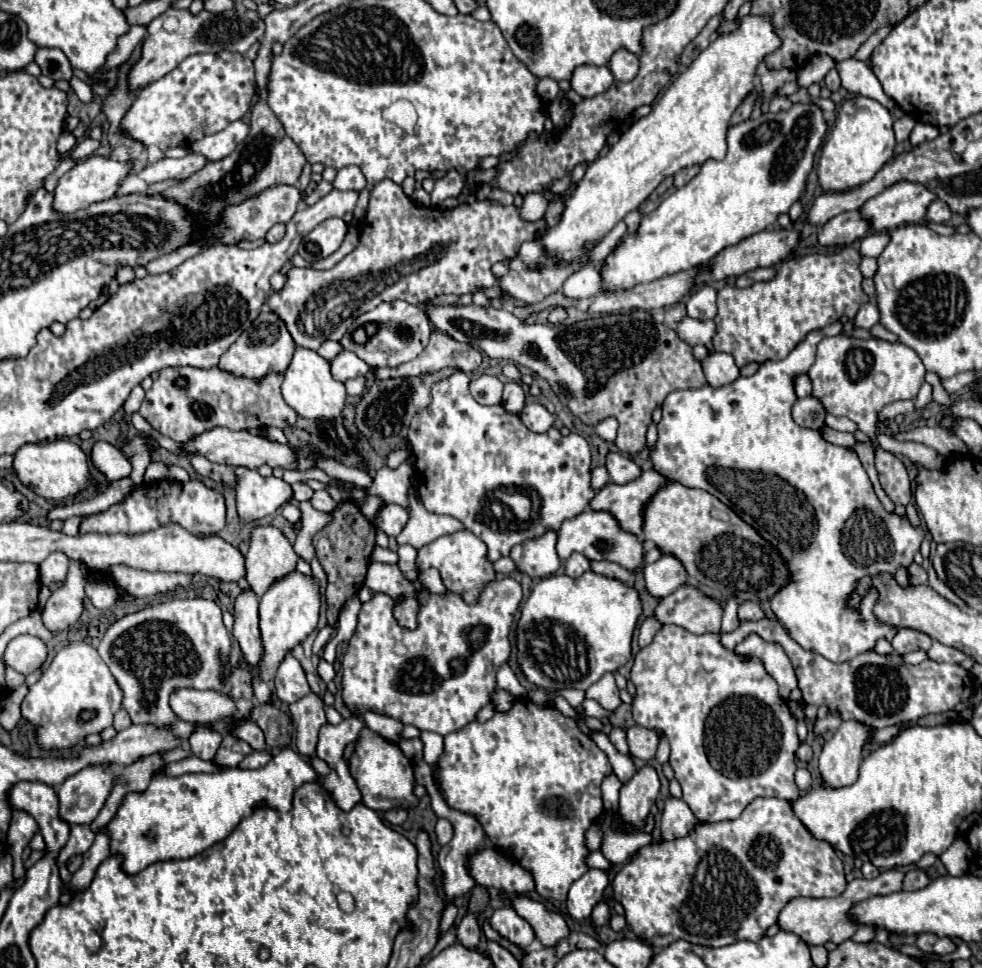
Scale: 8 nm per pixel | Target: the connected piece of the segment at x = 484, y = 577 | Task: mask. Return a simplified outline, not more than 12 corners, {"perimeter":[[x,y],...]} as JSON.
{"perimeter":[[468,530],[418,550],[416,570],[476,604],[496,580],[486,544]]}

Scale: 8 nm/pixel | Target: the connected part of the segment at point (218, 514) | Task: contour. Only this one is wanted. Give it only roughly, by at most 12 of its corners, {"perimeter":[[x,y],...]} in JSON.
{"perimeter":[[198,480],[138,486],[80,532],[136,534],[178,522],[216,534],[226,508]]}

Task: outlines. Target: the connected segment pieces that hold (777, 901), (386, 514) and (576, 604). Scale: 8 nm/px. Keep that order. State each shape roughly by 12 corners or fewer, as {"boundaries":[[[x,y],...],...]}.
{"boundaries":[[[788,800],[638,848],[614,900],[648,946],[760,940],[846,890]],[[384,502],[374,518],[376,530],[398,536],[408,520],[402,506]],[[542,578],[518,662],[544,690],[586,690],[632,654],[632,584]]]}

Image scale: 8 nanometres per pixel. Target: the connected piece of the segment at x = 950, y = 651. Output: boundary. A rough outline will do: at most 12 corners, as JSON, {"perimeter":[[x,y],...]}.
{"perimeter":[[934,642],[928,658],[960,664],[966,654]]}

